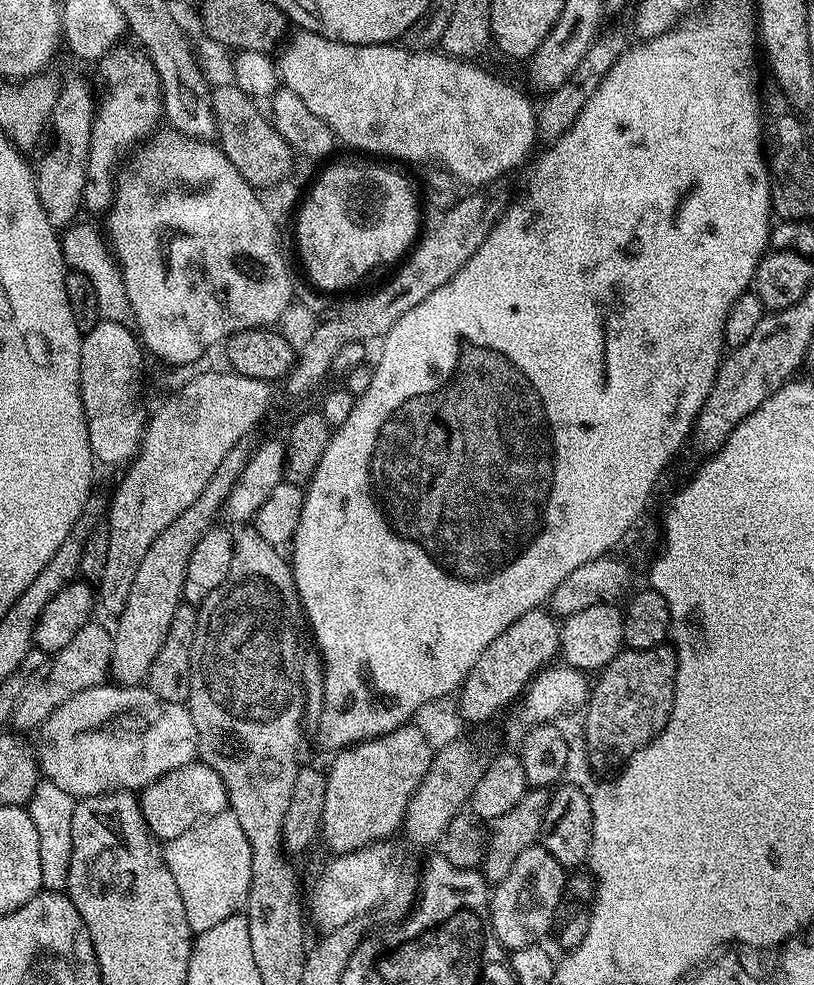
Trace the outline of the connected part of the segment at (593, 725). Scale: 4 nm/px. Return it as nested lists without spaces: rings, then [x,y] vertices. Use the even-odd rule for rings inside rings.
[[[664,642],[648,649],[625,647],[602,669],[595,680],[588,693],[587,703],[582,708],[584,748],[594,767],[616,770],[627,764],[628,759],[642,746],[649,744],[664,729],[670,718],[676,685],[676,649]]]

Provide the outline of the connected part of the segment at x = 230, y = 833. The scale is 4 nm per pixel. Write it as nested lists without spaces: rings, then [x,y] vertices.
[[[231,810],[200,821],[186,830],[186,834],[178,834],[178,838],[167,841],[163,850],[170,874],[174,874],[174,882],[178,882],[178,894],[182,894],[182,906],[186,906],[186,922],[190,922],[193,934],[226,922],[226,918],[237,915],[247,905],[252,851],[242,822],[238,822]]]

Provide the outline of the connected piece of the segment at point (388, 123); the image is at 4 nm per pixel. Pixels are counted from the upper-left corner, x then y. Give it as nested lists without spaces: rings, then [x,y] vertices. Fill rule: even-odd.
[[[300,30],[295,34],[297,36],[292,41],[290,41],[291,39],[287,41],[287,44],[289,43],[288,49],[286,49],[286,44],[286,47],[278,56],[278,71],[283,87],[294,90],[294,94],[298,94],[298,98],[302,98],[302,102],[306,102],[306,106],[315,116],[322,118],[322,122],[330,125],[333,134],[341,145],[349,144],[352,148],[361,148],[364,152],[377,152],[380,156],[393,156],[396,160],[429,160],[429,165],[439,166],[449,175],[455,177],[461,185],[488,186],[491,185],[488,184],[491,180],[506,175],[511,168],[522,163],[531,152],[532,146],[538,142],[534,104],[531,104],[522,93],[515,92],[506,81],[491,76],[484,68],[479,68],[476,62],[441,54],[436,50],[412,52],[409,48],[405,48],[396,42],[390,44],[340,44],[337,40],[327,40],[317,36],[315,32]]]

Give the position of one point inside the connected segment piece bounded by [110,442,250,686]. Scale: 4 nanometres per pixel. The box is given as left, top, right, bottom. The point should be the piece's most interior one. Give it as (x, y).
(158, 589)

